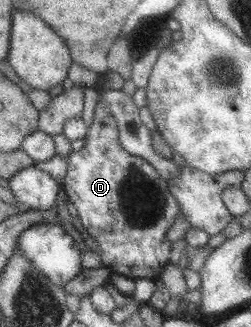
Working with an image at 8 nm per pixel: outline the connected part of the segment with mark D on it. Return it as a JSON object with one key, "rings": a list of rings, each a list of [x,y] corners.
{"rings":[[[98,90],[98,99],[93,109],[93,121],[89,128],[87,128],[87,136],[85,136],[83,147],[79,150],[71,151],[67,156],[68,166],[66,169],[66,176],[63,178],[61,186],[67,199],[76,209],[77,216],[84,230],[86,230],[90,238],[96,242],[96,246],[98,246],[98,250],[101,252],[99,257],[103,266],[110,272],[117,273],[131,280],[140,278],[154,280],[162,273],[163,266],[168,263],[168,258],[170,258],[172,242],[166,239],[166,230],[168,230],[169,225],[172,225],[172,222],[174,222],[176,214],[179,213],[178,203],[176,203],[176,199],[172,197],[172,193],[168,190],[166,181],[154,170],[154,168],[152,168],[152,166],[150,166],[150,164],[148,164],[148,162],[146,162],[146,160],[138,158],[138,156],[134,156],[134,154],[128,154],[126,150],[122,150],[122,146],[118,143],[117,122],[114,120],[114,116],[110,114],[110,110],[104,106],[101,94],[102,90]]]}

